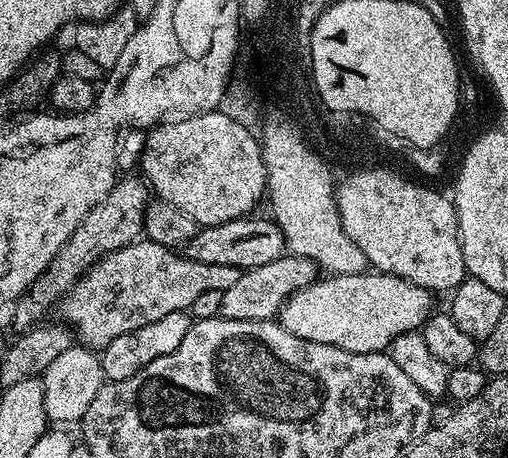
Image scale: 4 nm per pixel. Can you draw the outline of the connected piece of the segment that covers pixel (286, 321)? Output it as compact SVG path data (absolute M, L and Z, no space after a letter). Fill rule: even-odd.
M338 273L323 279L317 279L302 287L302 291L290 295L278 314L278 324L282 328L290 331L290 335L298 335L298 339L310 339L310 343L326 343L330 347L342 347L342 351L355 353L382 353L391 346L395 337L419 330L434 312L434 294L429 289L389 273Z

